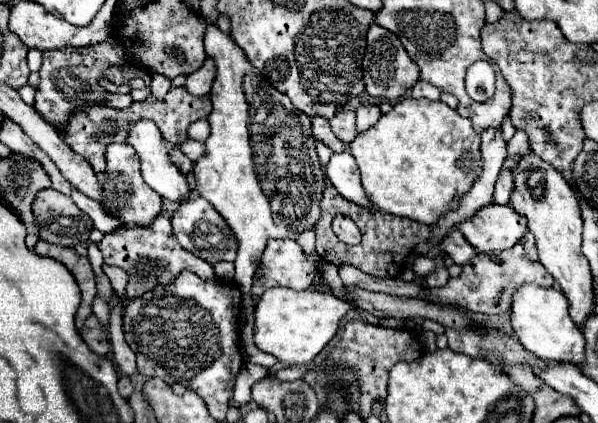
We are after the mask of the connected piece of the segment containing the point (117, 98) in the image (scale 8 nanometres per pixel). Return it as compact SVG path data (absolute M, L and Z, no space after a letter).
M108 94L108 100L104 100L110 108L128 108L132 104L130 94Z

